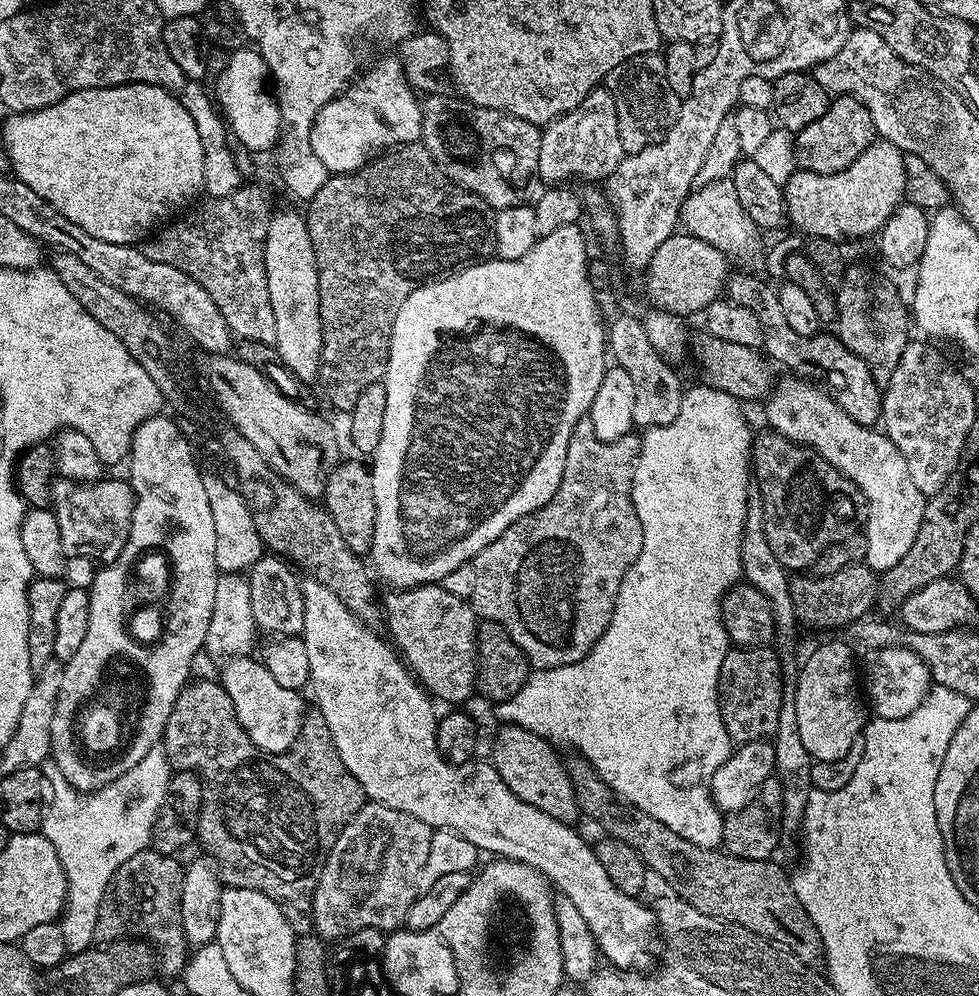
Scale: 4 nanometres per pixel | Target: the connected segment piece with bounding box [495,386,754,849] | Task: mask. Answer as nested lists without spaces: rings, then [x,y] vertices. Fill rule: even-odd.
[[[699,386],[700,388],[689,387],[684,393],[682,398],[682,406],[678,410],[678,418],[674,418],[674,422],[670,422],[666,426],[658,426],[657,428],[647,429],[643,433],[640,441],[640,453],[636,455],[636,465],[632,471],[632,501],[634,502],[634,510],[638,514],[638,522],[642,526],[642,550],[638,554],[638,558],[630,566],[630,570],[626,574],[626,578],[622,578],[622,586],[618,590],[618,598],[614,602],[614,614],[610,618],[610,626],[606,626],[606,630],[602,634],[602,638],[598,638],[598,642],[594,642],[592,649],[586,654],[586,658],[582,658],[578,662],[574,662],[570,666],[558,666],[557,668],[542,668],[533,671],[529,675],[528,681],[522,686],[522,690],[518,690],[518,694],[514,694],[510,698],[499,701],[495,705],[496,716],[500,722],[504,724],[513,724],[514,726],[522,726],[526,730],[530,730],[534,734],[538,734],[543,740],[552,741],[553,745],[561,746],[560,744],[569,744],[572,750],[575,750],[584,759],[590,762],[590,766],[594,766],[594,770],[598,775],[603,778],[606,783],[615,790],[620,799],[625,800],[626,803],[632,804],[638,810],[646,810],[646,814],[650,814],[654,818],[658,818],[658,822],[666,822],[666,826],[670,826],[670,830],[674,830],[674,834],[682,834],[682,838],[686,838],[690,842],[694,842],[703,848],[719,849],[724,838],[724,821],[725,817],[722,815],[719,808],[716,807],[712,801],[712,779],[714,774],[722,762],[726,762],[726,758],[731,756],[734,751],[734,745],[730,734],[726,734],[726,726],[722,722],[722,714],[720,713],[720,699],[716,691],[718,690],[718,678],[722,670],[722,658],[726,658],[726,654],[730,651],[730,641],[724,623],[720,617],[720,600],[724,597],[725,592],[729,587],[734,584],[741,583],[744,571],[742,570],[742,534],[744,533],[744,519],[748,513],[748,497],[750,495],[750,453],[752,450],[752,442],[754,439],[754,432],[748,429],[748,420],[744,417],[741,401],[737,400],[735,396],[726,394],[717,388],[710,388],[707,386]]]

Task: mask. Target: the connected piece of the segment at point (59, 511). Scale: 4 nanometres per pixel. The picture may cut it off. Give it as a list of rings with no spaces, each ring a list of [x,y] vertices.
[[[60,478],[50,488],[50,511],[56,516],[58,534],[62,534],[62,546],[69,557],[78,555],[81,548],[99,562],[121,559],[120,551],[125,551],[128,542],[135,505],[136,495],[124,478],[105,478],[95,484],[77,484]]]

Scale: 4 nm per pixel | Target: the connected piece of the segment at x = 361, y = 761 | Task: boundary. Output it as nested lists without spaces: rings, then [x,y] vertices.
[[[311,578],[305,579],[301,583],[302,598],[306,606],[306,618],[304,619],[304,630],[302,639],[306,646],[306,658],[310,658],[310,689],[316,695],[315,707],[322,714],[322,718],[326,718],[326,726],[330,726],[330,734],[334,738],[334,746],[338,746],[338,754],[342,758],[342,762],[346,762],[346,770],[350,770],[350,774],[354,774],[354,778],[358,778],[358,782],[362,786],[365,797],[369,801],[377,804],[385,804],[394,810],[402,810],[406,814],[410,814],[414,818],[418,818],[422,822],[426,822],[433,830],[438,828],[449,828],[454,834],[462,834],[462,838],[466,838],[466,842],[474,842],[474,846],[481,853],[492,852],[493,857],[503,858],[505,860],[517,860],[528,866],[534,866],[536,870],[543,873],[548,879],[549,885],[559,895],[570,898],[570,902],[574,902],[574,906],[578,906],[578,914],[582,918],[586,918],[586,926],[591,930],[592,937],[596,941],[596,947],[599,955],[604,956],[611,967],[627,970],[644,970],[647,964],[654,960],[654,952],[652,956],[652,943],[655,945],[658,940],[658,929],[656,926],[656,913],[651,907],[648,908],[634,896],[622,894],[622,890],[618,890],[618,886],[614,886],[614,882],[610,882],[606,870],[602,866],[602,862],[598,862],[596,857],[596,849],[591,843],[587,844],[572,824],[563,824],[558,822],[556,818],[550,818],[550,814],[542,814],[542,810],[538,810],[534,806],[530,806],[530,802],[522,802],[522,798],[518,798],[518,794],[514,794],[514,790],[510,790],[510,786],[506,786],[506,782],[502,782],[502,778],[498,774],[498,770],[487,759],[479,760],[473,758],[467,760],[465,764],[451,764],[449,760],[444,759],[444,755],[438,750],[436,745],[436,721],[438,712],[432,709],[433,701],[427,692],[420,687],[415,676],[406,667],[403,659],[398,655],[395,647],[383,635],[375,636],[373,629],[364,621],[359,620],[353,612],[346,610],[346,606],[342,606],[342,602],[330,590],[326,590],[326,586],[322,586],[322,582]]]

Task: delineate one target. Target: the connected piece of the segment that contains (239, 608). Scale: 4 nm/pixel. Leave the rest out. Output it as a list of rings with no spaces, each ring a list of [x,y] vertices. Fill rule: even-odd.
[[[210,474],[204,476],[204,485],[206,498],[210,502],[210,515],[214,517],[216,565],[224,573],[218,582],[218,590],[214,590],[214,614],[210,614],[210,630],[206,634],[204,648],[210,655],[219,658],[248,656],[252,643],[258,637],[258,629],[250,610],[250,586],[244,573],[254,566],[254,562],[258,562],[260,556],[265,555],[266,545],[254,526],[248,503],[233,485],[231,488],[226,481]],[[228,572],[240,572],[240,576],[228,576]]]

